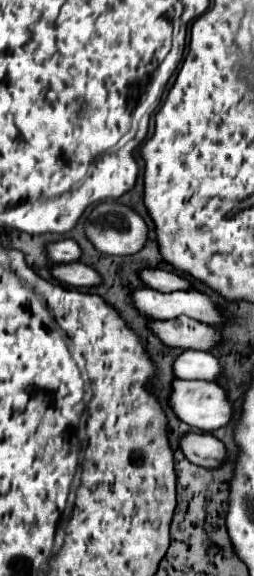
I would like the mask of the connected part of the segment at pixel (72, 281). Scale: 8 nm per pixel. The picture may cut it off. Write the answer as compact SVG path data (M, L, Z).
M79 261L51 265L51 275L59 283L67 283L67 285L73 285L73 287L91 287L91 285L101 283L99 273L93 271L91 267L79 263Z

